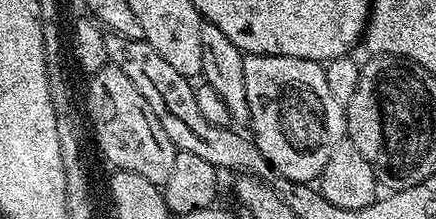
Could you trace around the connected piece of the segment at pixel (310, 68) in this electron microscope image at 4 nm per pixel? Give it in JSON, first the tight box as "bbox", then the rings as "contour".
{"bbox":[243,54,346,184],"contour":[[[246,54],[243,61],[243,81],[247,89],[249,106],[248,126],[253,127],[252,142],[263,153],[263,157],[273,166],[274,172],[282,179],[296,183],[312,184],[320,180],[323,169],[335,153],[339,144],[346,142],[345,108],[331,93],[322,64],[299,57],[282,55]]]}

